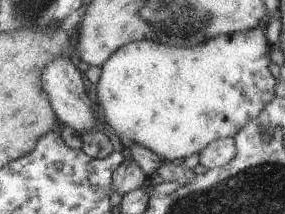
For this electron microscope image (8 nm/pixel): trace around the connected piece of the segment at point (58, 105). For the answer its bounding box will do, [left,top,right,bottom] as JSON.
[40,56,96,132]

